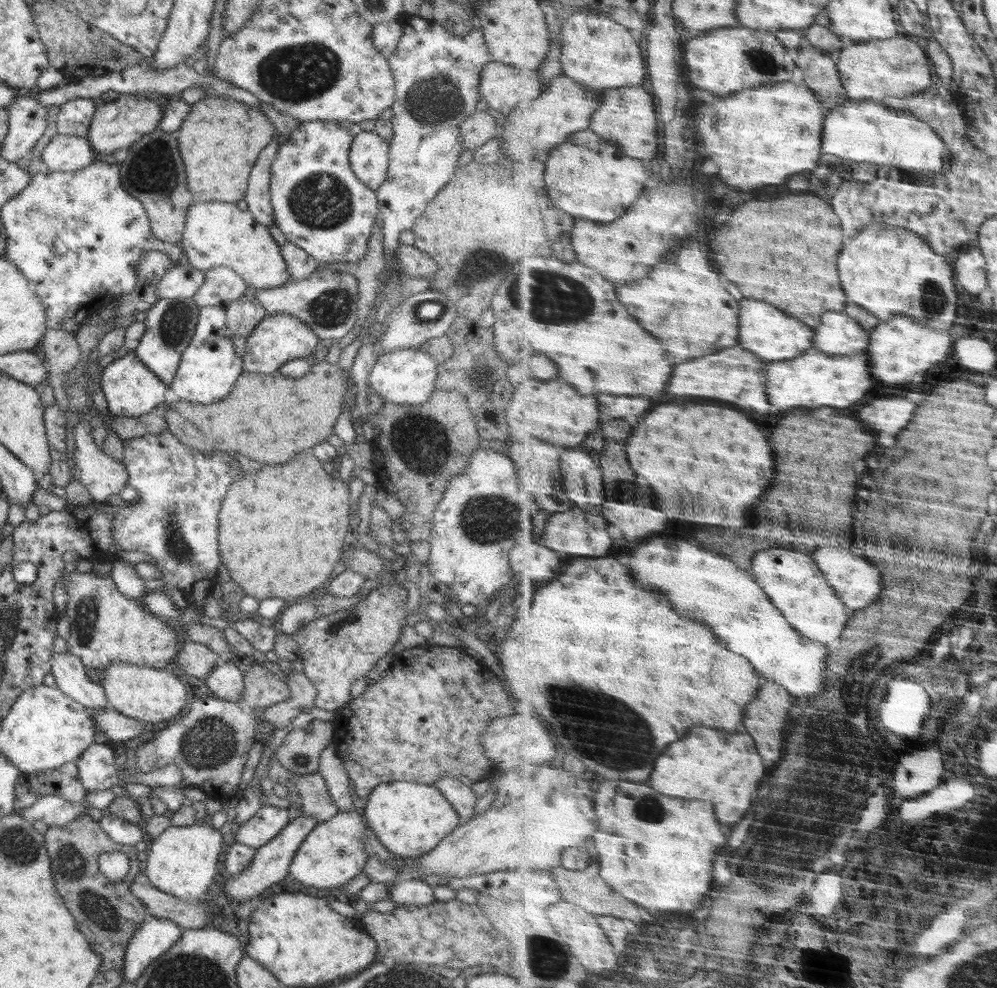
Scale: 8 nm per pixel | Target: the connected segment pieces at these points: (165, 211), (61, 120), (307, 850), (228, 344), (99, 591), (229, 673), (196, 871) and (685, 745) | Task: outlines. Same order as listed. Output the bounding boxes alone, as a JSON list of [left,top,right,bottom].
[[120,129,197,244],[54,98,96,137],[289,806,369,890],[168,306,245,404],[62,572,177,673],[206,662,246,702],[143,819,222,900],[649,728,768,826]]

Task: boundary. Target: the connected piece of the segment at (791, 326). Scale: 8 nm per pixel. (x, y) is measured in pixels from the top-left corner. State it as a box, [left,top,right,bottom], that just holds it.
[739,300,817,361]

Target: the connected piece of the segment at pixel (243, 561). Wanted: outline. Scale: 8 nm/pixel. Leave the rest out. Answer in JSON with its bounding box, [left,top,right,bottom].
[218,451,350,604]

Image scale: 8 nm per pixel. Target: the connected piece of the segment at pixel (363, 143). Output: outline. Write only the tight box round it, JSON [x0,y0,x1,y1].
[349,131,389,191]

